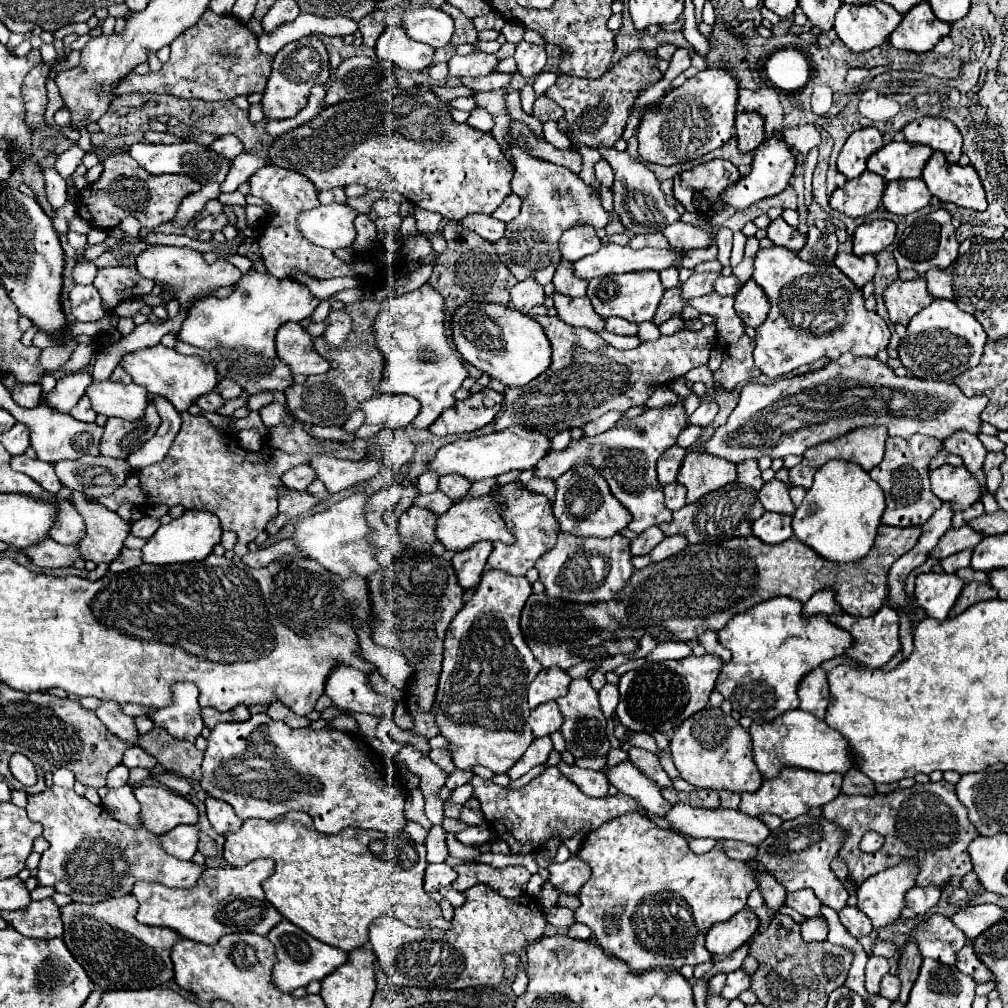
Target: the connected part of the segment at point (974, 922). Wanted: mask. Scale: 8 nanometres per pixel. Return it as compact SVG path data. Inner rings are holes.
M995 904L967 906L967 908L957 908L949 918L955 926L959 926L959 930L965 932L967 940L975 940L991 924L1003 918L1003 910Z

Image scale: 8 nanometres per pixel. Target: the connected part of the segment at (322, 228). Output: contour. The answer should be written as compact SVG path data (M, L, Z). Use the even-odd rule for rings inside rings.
M321 204L317 208L299 212L297 228L309 242L313 242L317 246L323 246L323 248L329 248L329 250L345 248L345 246L351 246L353 240L355 240L355 226L353 226L355 216L357 216L357 212L349 206L345 206L345 204L327 204L327 206Z

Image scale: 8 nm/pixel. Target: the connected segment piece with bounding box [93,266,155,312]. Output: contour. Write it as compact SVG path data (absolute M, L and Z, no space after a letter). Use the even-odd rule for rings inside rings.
M135 266L101 268L95 276L95 288L101 292L105 308L111 312L125 298L139 298L153 290L153 282L139 276Z

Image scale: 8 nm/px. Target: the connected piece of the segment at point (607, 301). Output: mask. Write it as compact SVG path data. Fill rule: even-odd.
M653 270L595 278L595 280L589 282L589 288L587 288L587 296L589 296L589 300L591 300L597 314L601 314L603 318L619 316L619 318L625 318L625 320L629 320L633 324L653 320L663 292L665 292L665 288L661 284L659 272L653 272Z

